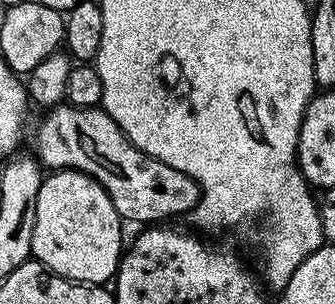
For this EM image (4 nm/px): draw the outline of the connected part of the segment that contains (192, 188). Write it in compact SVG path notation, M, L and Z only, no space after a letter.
M59 105L49 108L34 131L33 154L43 168L55 171L83 171L112 197L116 213L127 224L158 225L170 221L173 215L189 216L200 201L200 185L188 173L164 165L156 157L136 149L132 141L112 121L101 106L72 107Z

